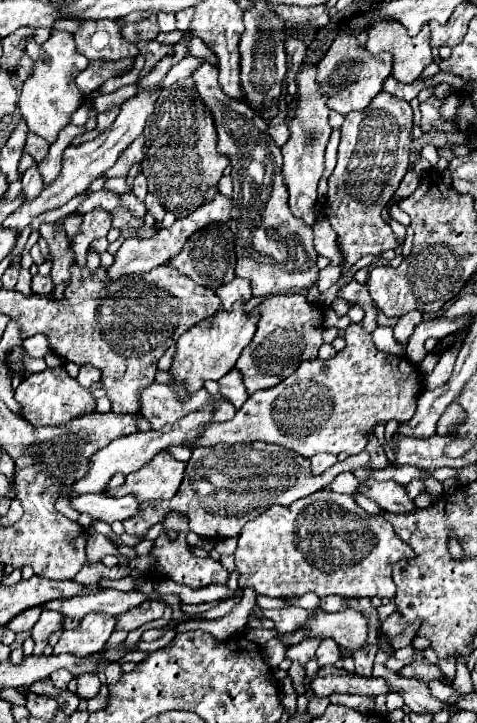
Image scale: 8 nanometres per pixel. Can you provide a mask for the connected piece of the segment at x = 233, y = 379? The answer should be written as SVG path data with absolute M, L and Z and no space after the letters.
M230 370L226 376L222 376L222 380L218 380L220 384L220 396L234 404L234 408L242 408L242 404L248 400L246 396L246 388L242 388L242 376L238 376L238 370Z

